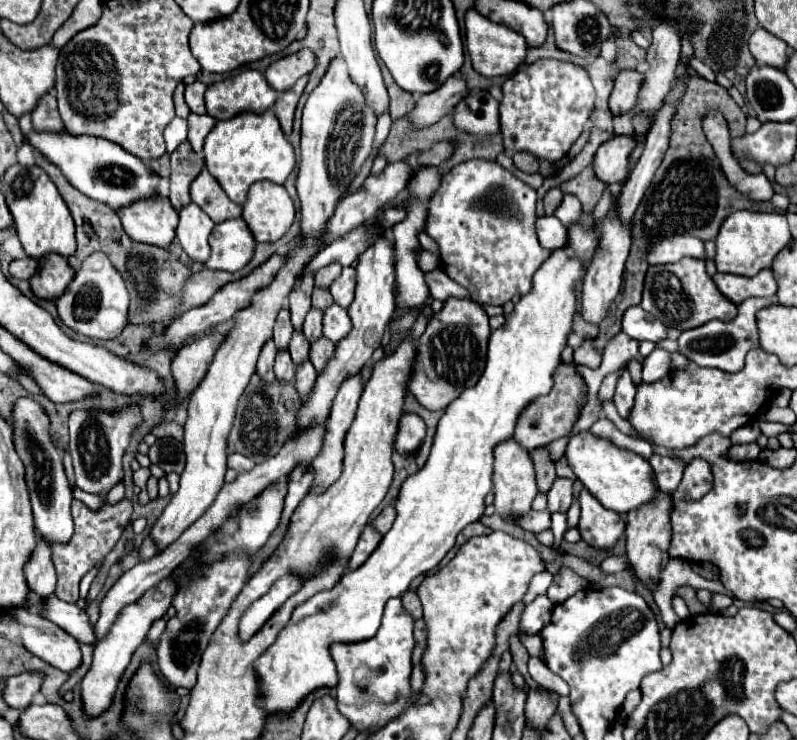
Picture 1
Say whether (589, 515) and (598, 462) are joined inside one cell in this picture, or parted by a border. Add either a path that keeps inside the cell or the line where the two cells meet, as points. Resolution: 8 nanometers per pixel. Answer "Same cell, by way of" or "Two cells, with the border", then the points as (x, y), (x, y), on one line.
Two cells, with the border (584, 487), (588, 489), (588, 492), (604, 508), (624, 516)

